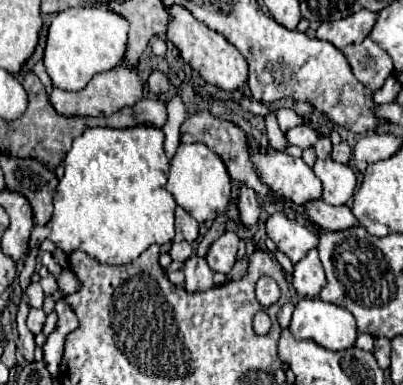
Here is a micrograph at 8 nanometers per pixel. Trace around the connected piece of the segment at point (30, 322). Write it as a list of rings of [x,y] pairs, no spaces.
[[[31,309],[29,317],[27,317],[27,327],[29,327],[29,331],[31,331],[33,335],[39,335],[39,333],[43,331],[45,319],[47,319],[47,315],[45,315],[43,309]]]

